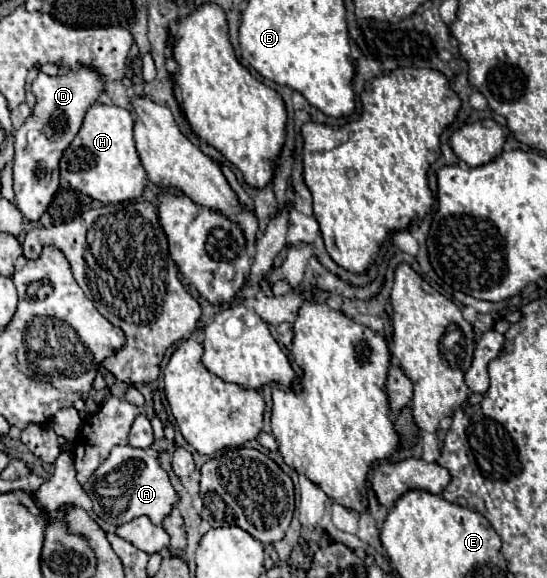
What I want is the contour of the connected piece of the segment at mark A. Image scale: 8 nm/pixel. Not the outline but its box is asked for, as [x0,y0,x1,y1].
[85,446,179,526]

